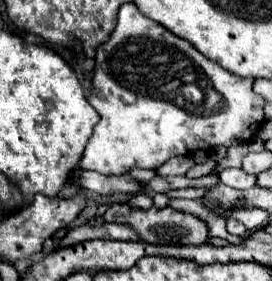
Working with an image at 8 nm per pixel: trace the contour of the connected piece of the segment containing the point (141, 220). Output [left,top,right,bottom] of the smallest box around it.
[103,205,209,245]

